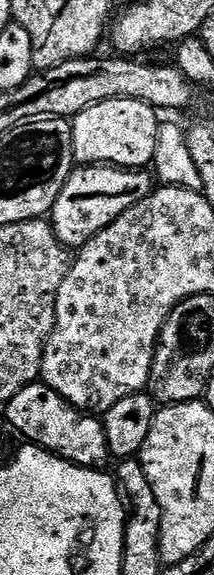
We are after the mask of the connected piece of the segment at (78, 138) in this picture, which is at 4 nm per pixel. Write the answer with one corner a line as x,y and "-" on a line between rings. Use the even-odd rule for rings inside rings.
118,99
105,100
99,104
93,104
78,113
72,120
74,133
72,134
72,146
74,147
74,159
82,166
106,166
106,158
120,158
124,152
132,150
130,158
126,162
144,162
149,165
154,159
152,146
157,146
160,116
156,109
144,101
-
128,128
140,128
142,134
130,132
130,144
132,148
122,148
118,138
118,132
128,132

